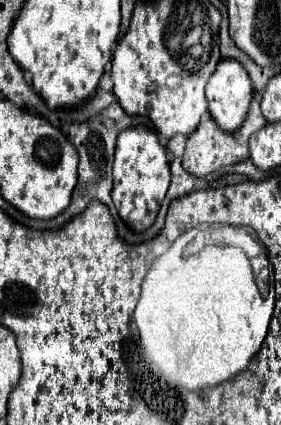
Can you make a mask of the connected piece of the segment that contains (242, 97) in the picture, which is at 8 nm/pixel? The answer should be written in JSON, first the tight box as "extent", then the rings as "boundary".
{"extent":[207,58,253,132],"boundary":[[[223,58],[207,82],[207,100],[217,126],[225,132],[237,130],[245,120],[251,96],[253,84],[243,64],[235,58]]]}

